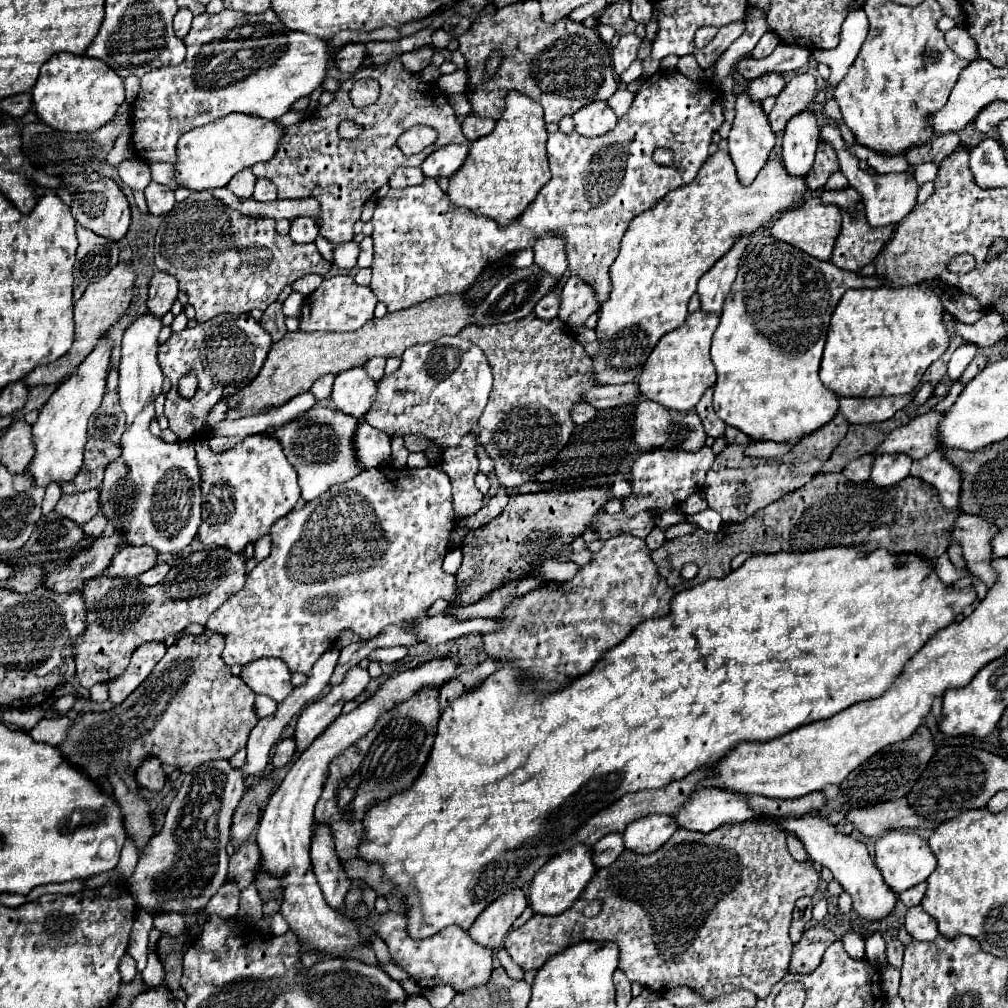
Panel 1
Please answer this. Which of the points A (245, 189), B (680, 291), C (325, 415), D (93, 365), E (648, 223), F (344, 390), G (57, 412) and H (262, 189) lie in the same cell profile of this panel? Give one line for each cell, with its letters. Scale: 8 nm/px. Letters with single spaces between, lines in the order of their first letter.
A
B E
C
D G
F
H

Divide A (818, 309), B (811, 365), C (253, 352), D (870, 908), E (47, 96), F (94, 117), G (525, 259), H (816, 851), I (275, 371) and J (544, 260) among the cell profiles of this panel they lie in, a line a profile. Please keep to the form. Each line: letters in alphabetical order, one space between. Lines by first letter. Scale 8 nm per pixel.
A B
C
D H
E F
G
I
J

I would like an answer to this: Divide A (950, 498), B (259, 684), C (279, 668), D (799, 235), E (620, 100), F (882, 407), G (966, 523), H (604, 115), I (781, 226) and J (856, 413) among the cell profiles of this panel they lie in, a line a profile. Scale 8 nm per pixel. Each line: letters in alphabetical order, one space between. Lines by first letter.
A
B C
D I
E
F J
G
H

